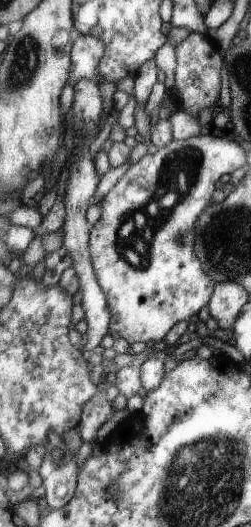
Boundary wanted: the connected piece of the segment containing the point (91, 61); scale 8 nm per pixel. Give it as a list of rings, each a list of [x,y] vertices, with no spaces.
[[[84,34],[78,35],[71,53],[70,76],[67,82],[86,80],[98,83],[101,75],[98,71],[103,58],[105,45],[98,39]]]

